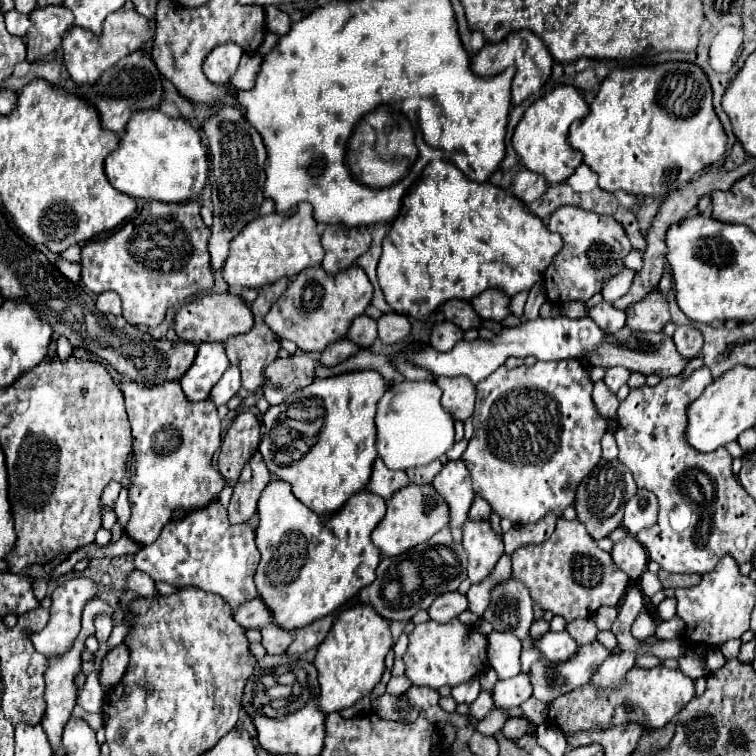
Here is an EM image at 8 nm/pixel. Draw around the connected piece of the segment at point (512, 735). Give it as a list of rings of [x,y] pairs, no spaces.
[[[509,718],[501,732],[503,732],[503,736],[509,738],[509,740],[519,740],[521,736],[527,734],[527,724],[529,724],[527,718]]]

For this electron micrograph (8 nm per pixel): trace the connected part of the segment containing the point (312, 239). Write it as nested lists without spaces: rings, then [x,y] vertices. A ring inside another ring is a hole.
[[[299,204],[291,216],[273,212],[249,222],[231,242],[231,252],[223,266],[223,278],[231,288],[261,288],[263,284],[273,284],[279,278],[293,278],[303,268],[319,266],[321,260],[323,246],[317,236],[317,222],[311,206]]]

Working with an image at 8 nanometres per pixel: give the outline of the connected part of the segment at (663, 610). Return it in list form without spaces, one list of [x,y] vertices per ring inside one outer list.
[[[665,598],[665,600],[657,606],[657,610],[655,610],[657,618],[659,618],[659,620],[671,620],[671,618],[675,616],[675,606],[677,606],[675,598]]]

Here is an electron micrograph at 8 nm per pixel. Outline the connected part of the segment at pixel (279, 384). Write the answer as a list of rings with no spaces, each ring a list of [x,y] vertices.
[[[305,352],[287,356],[287,358],[277,358],[265,370],[263,392],[267,402],[281,404],[287,396],[311,384],[315,380],[313,368],[315,368],[315,360]]]

